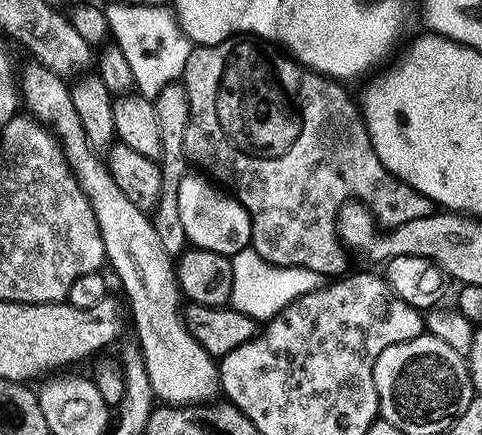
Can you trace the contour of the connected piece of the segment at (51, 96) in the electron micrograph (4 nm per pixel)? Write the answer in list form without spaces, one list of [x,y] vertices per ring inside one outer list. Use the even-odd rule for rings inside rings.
[[[36,63],[29,64],[27,70],[21,73],[21,101],[26,112],[34,117],[40,125],[47,126],[55,134],[58,142],[64,148],[67,158],[67,165],[71,172],[78,179],[78,185],[83,194],[89,199],[90,206],[93,207],[94,217],[97,219],[98,229],[101,231],[102,245],[106,251],[106,262],[112,267],[131,307],[131,317],[133,327],[137,337],[137,347],[143,359],[143,373],[147,376],[151,384],[152,394],[156,398],[160,397],[160,402],[174,405],[198,405],[207,403],[220,392],[219,388],[219,367],[216,358],[209,355],[207,351],[192,337],[188,331],[186,318],[183,314],[182,289],[179,286],[178,268],[174,256],[169,253],[161,239],[157,236],[155,224],[152,218],[132,202],[114,182],[109,175],[106,164],[95,154],[88,145],[86,135],[81,127],[81,120],[77,117],[76,108],[73,107],[71,90],[68,82],[64,78],[47,70],[44,66]]]

